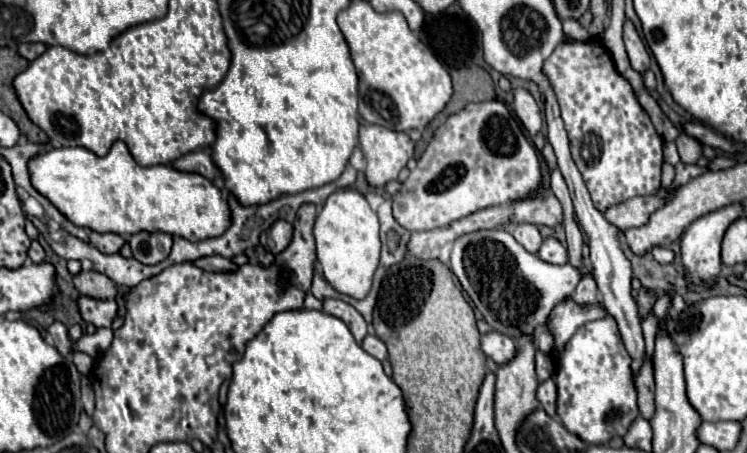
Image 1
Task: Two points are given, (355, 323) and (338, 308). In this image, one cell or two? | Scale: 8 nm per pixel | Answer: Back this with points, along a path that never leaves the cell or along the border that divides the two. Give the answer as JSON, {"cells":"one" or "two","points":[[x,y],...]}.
{"cells":"one","points":[[351,310]]}

